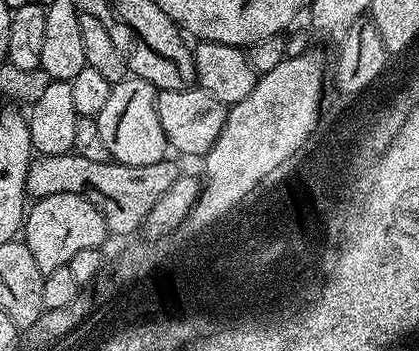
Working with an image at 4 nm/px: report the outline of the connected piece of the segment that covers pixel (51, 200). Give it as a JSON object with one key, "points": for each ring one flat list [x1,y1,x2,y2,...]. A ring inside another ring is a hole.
{"points":[[61,193,37,198,24,217,24,240,28,251,36,259,42,274,63,268,79,251,97,249,108,237,108,230,100,211,88,203,81,193]]}

